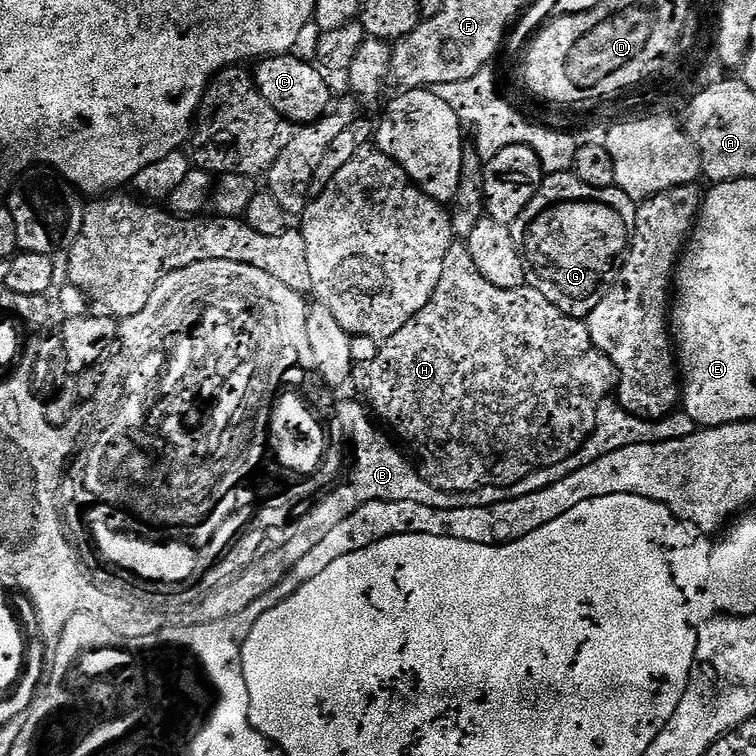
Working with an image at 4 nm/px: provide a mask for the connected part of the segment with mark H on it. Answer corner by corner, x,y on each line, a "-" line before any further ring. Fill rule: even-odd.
454,242
450,250
446,250
446,262
442,262
442,278
438,278
438,286
430,302
426,302
426,306
422,306
422,310
418,310
418,314
414,314
414,318
410,318
410,322
406,322
406,326
398,330
398,334
380,344
380,353
374,358
374,362
353,367
351,383
356,384
357,390
360,391
359,399
375,415
377,412
412,447
411,455
418,465
420,477
426,483
447,492
473,492
482,487
510,487
531,472
554,466
570,458
587,442
588,435
596,425
598,406
602,406
602,402
609,399
618,383
618,377
610,358
606,358
606,354
602,354
594,346
590,330
583,319
562,314
562,310
558,310
554,302
548,301
533,288
525,286
502,290
502,286
493,286
486,282
486,278
478,274
478,266
474,266
470,258
467,243

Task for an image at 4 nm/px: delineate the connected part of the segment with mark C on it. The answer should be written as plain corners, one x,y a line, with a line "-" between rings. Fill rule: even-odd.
285,54
283,56
266,56
255,65
254,81
260,89
262,98
278,110
282,119
293,126
313,124
319,120
328,110
329,104
334,99
334,93
328,89
325,73
315,63
307,64
299,60
296,54

